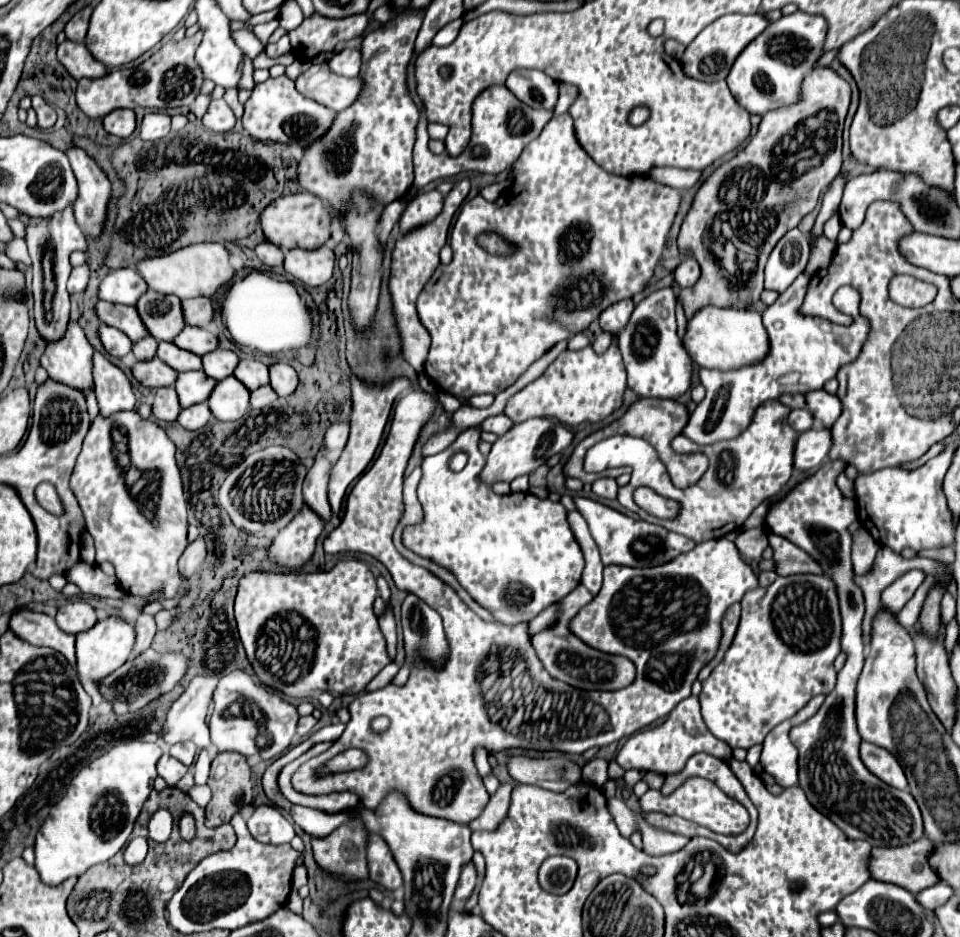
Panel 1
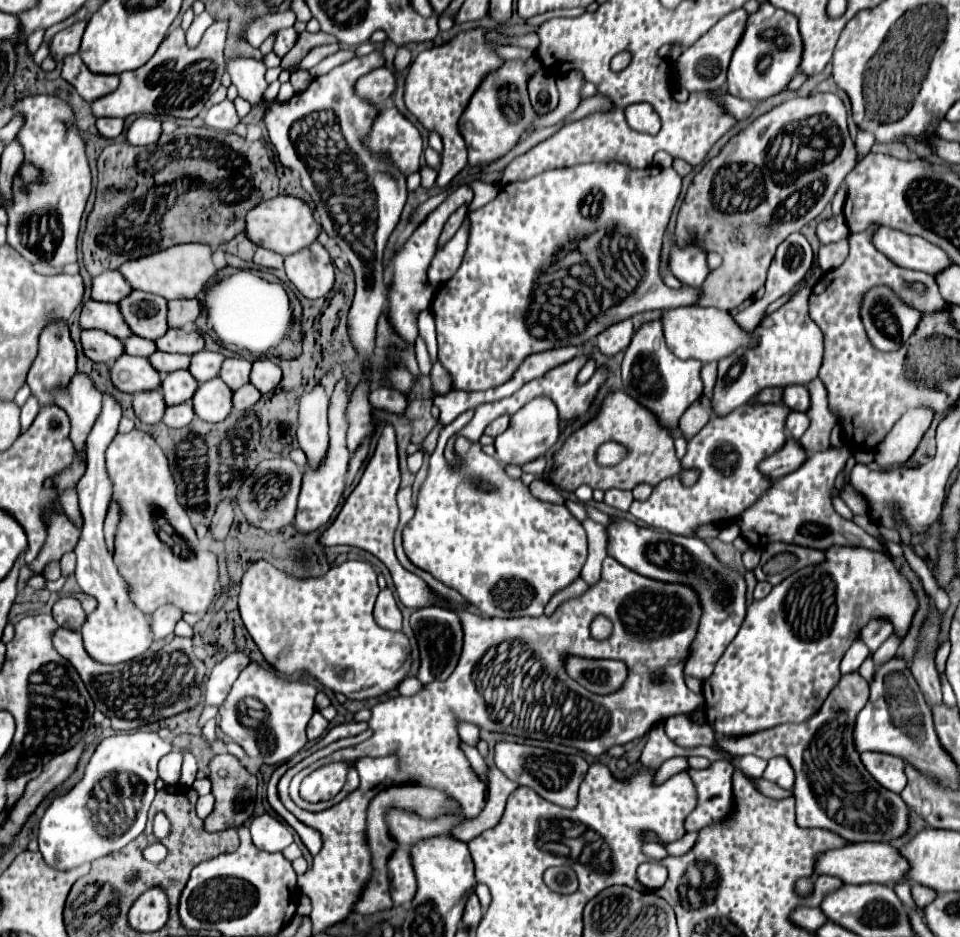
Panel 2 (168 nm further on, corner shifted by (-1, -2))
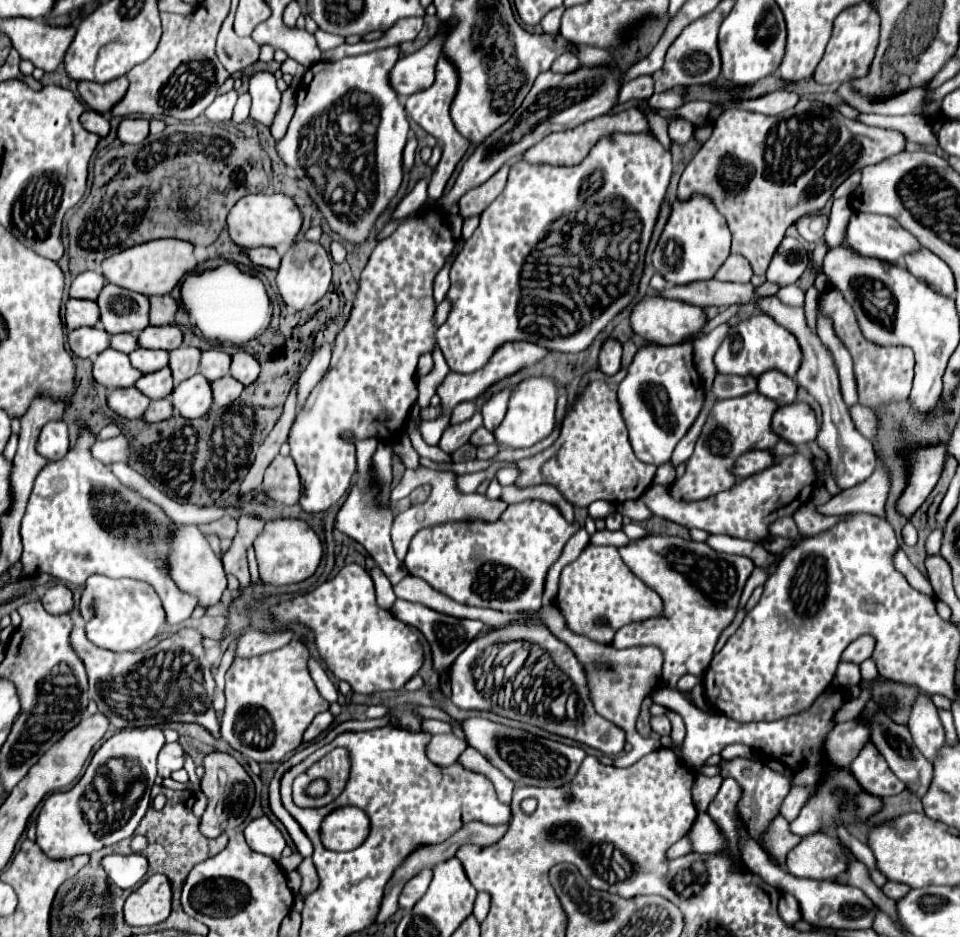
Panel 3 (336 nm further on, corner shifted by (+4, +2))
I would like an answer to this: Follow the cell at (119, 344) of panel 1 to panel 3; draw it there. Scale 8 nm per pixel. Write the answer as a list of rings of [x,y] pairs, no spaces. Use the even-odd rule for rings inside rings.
[[[101,325],[73,329],[69,331],[67,339],[71,351],[85,359],[95,359],[99,353],[109,349],[109,333]]]

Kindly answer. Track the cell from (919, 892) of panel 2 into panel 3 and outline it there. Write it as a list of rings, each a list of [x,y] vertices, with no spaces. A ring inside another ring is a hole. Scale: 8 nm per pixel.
[[[887,881],[887,885],[883,887],[883,893],[895,901],[903,899],[907,893],[911,891],[909,885],[903,885],[903,883],[895,883],[895,881]]]

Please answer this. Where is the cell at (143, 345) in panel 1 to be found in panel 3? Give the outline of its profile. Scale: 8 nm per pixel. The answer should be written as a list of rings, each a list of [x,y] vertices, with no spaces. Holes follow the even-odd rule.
[[[117,333],[117,335],[111,335],[111,347],[129,355],[133,349],[139,347],[139,343],[137,343],[137,337],[131,333]]]

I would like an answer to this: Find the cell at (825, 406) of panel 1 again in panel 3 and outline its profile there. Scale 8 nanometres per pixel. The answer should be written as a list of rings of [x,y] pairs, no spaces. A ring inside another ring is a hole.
[[[777,371],[763,373],[757,379],[757,385],[759,385],[757,387],[759,393],[777,401],[779,405],[789,405],[791,401],[797,399],[797,381],[785,377],[783,373],[777,373]]]

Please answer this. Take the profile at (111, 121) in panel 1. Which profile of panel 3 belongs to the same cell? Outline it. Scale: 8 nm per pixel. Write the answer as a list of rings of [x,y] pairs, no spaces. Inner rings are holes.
[[[87,109],[83,115],[81,115],[81,125],[91,131],[91,133],[97,133],[99,137],[105,137],[109,133],[109,119],[101,113],[95,113],[91,109]]]

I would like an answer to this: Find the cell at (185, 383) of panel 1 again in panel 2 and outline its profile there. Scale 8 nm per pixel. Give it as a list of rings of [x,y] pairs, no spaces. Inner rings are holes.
[[[174,371],[162,379],[162,395],[166,395],[166,405],[178,405],[192,399],[198,389],[198,381],[190,375],[190,371]]]

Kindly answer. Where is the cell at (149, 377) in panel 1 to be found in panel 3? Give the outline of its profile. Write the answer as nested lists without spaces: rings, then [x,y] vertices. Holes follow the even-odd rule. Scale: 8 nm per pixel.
[[[105,349],[93,361],[93,377],[99,385],[107,389],[117,389],[133,387],[137,383],[137,377],[143,377],[143,373],[129,363],[129,355],[115,349]]]

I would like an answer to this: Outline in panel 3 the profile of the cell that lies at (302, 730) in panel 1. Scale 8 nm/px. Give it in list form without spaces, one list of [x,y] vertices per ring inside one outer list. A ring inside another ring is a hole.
[[[329,711],[319,713],[319,715],[311,721],[311,725],[307,727],[307,731],[305,731],[305,735],[303,735],[303,741],[305,741],[305,743],[313,741],[317,735],[321,735],[321,733],[331,725],[331,721],[333,721],[333,715],[331,715]]]

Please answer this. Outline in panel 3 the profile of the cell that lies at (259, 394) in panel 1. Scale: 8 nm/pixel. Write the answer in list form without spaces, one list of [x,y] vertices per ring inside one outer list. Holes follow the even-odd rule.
[[[231,375],[229,377],[221,377],[217,381],[211,383],[213,385],[213,403],[217,407],[227,407],[231,405],[239,395],[241,391],[245,389],[245,385],[241,385],[237,379],[233,379]]]

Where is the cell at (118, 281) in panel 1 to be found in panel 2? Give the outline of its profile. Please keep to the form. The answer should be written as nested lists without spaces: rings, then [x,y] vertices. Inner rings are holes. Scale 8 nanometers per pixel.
[[[106,271],[106,273],[96,275],[92,279],[92,293],[90,293],[90,297],[94,301],[118,303],[130,291],[132,291],[130,285],[126,285],[126,279],[118,271]]]

